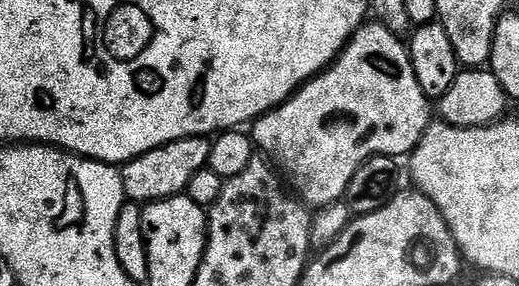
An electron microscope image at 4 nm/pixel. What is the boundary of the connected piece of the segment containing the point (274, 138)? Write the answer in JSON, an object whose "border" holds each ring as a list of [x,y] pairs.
{"border":[[[368,21],[357,29],[351,43],[327,71],[309,79],[281,107],[260,116],[251,124],[250,134],[253,144],[265,151],[261,152],[279,168],[291,190],[309,208],[319,209],[343,200],[346,185],[350,185],[354,173],[358,173],[358,169],[370,157],[411,156],[412,150],[420,144],[420,139],[433,122],[434,116],[428,107],[431,107],[430,101],[422,93],[418,77],[414,77],[414,65],[405,40],[383,23]]]}

